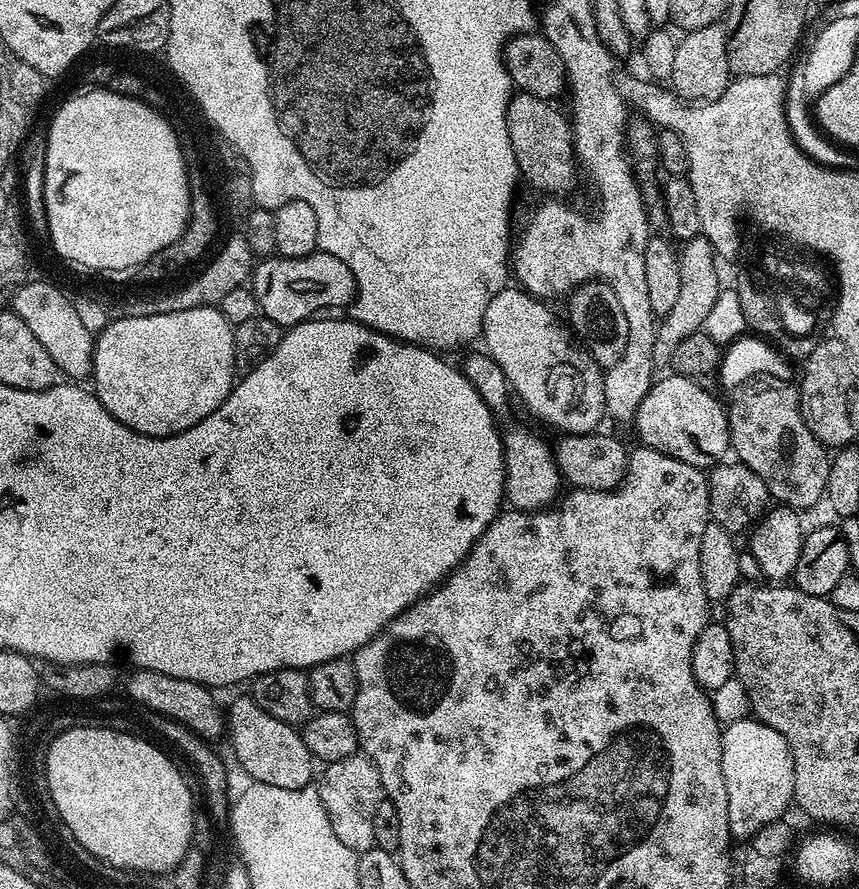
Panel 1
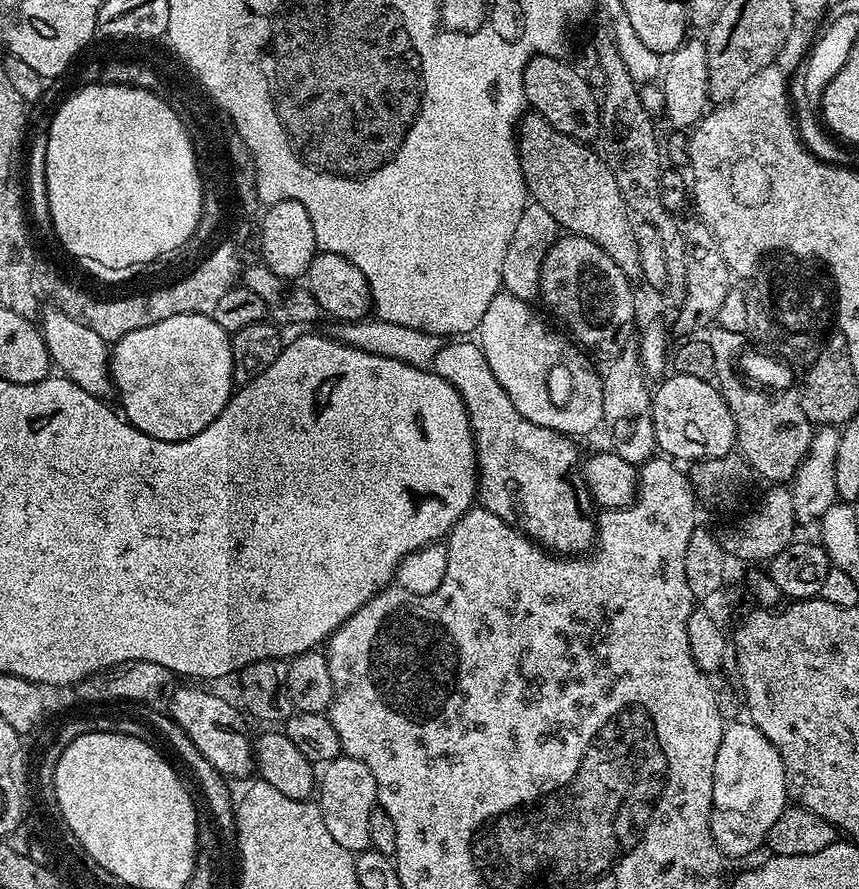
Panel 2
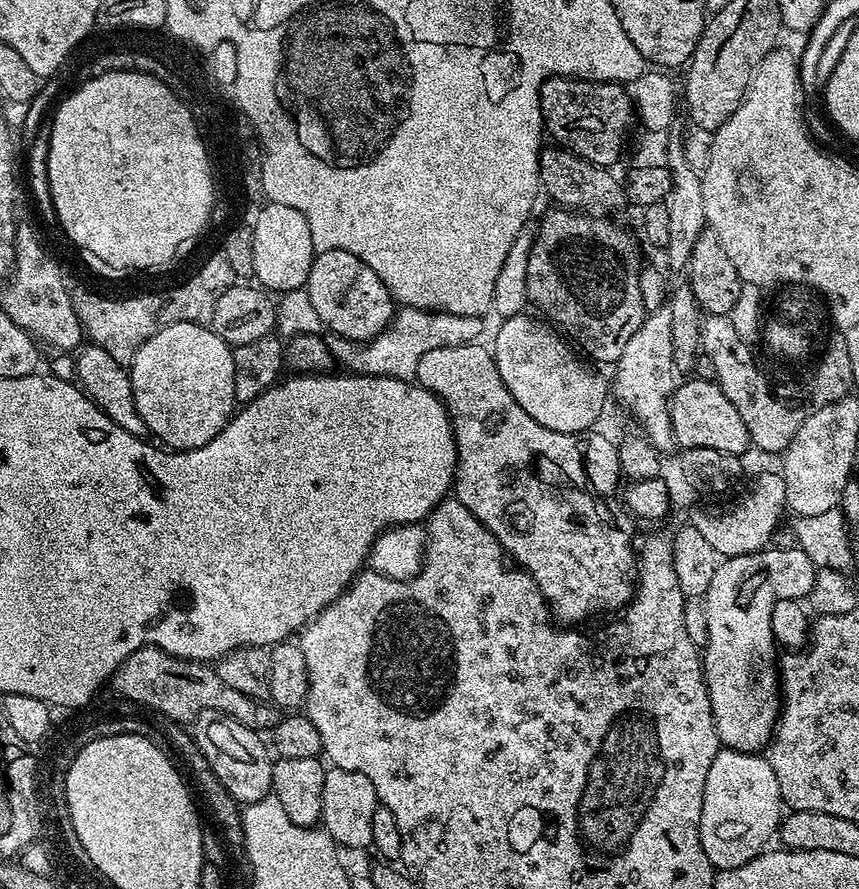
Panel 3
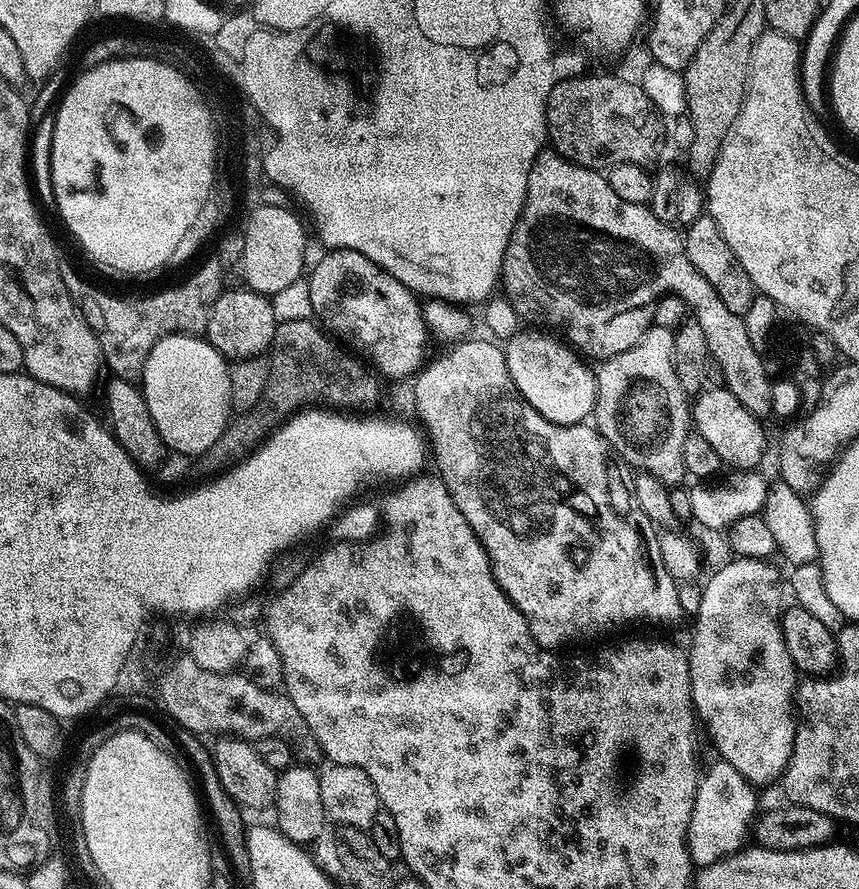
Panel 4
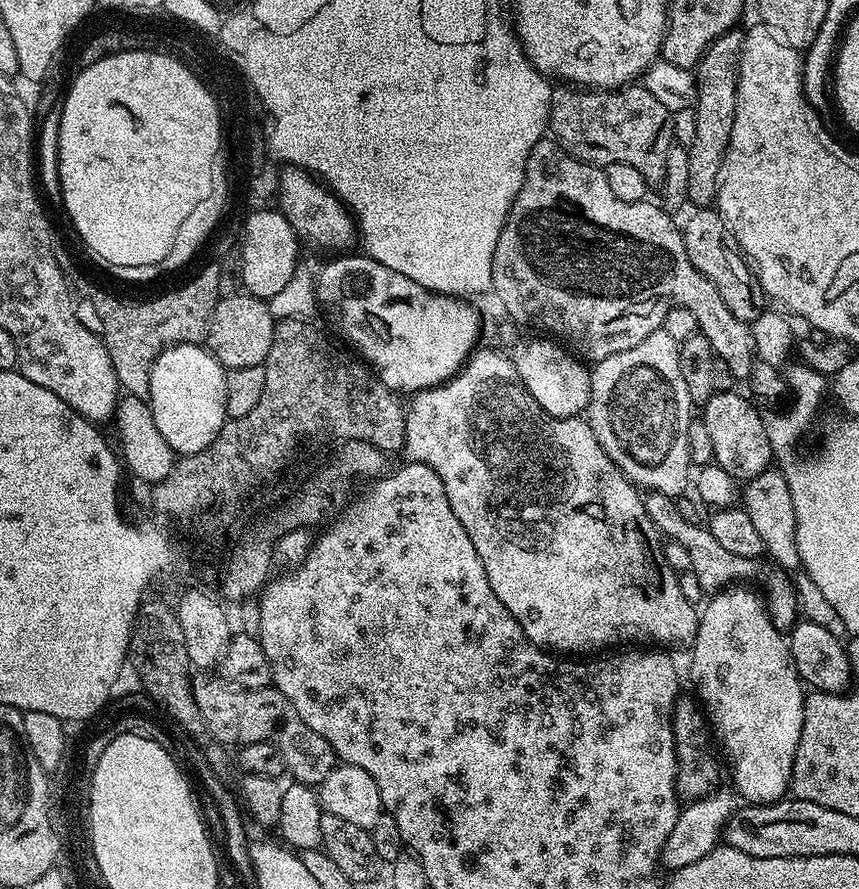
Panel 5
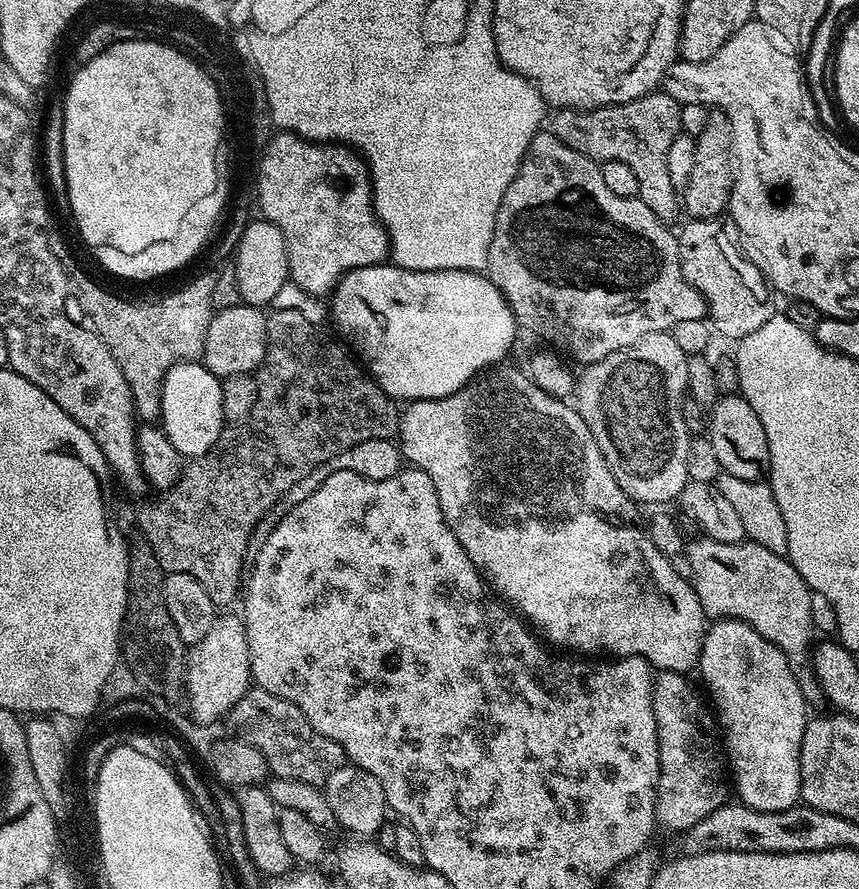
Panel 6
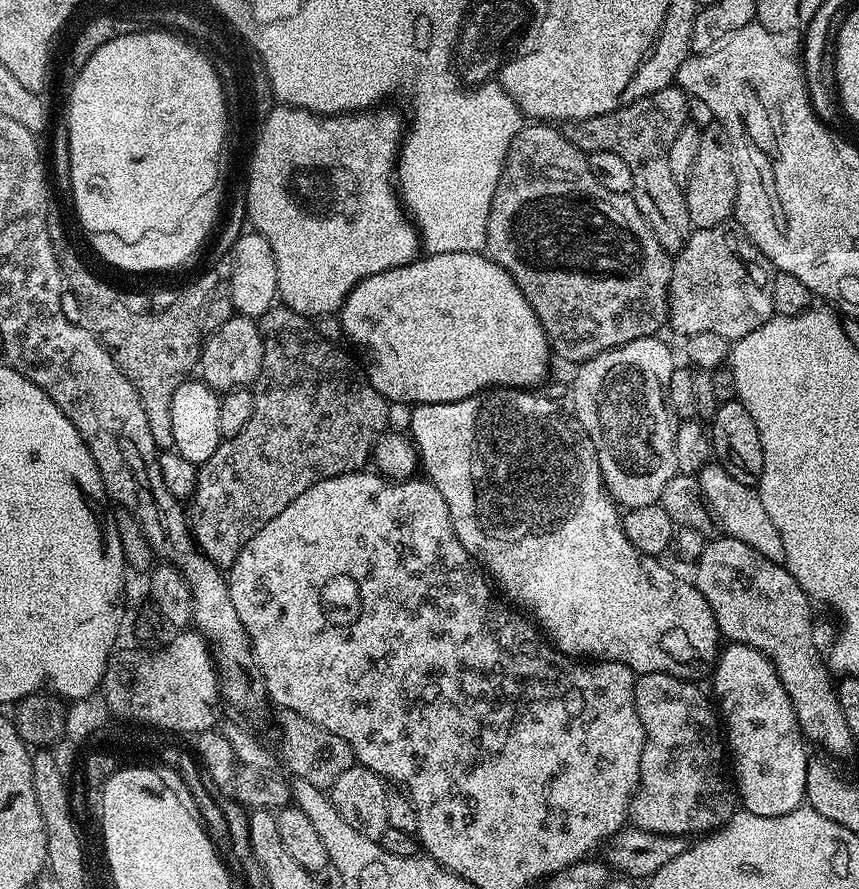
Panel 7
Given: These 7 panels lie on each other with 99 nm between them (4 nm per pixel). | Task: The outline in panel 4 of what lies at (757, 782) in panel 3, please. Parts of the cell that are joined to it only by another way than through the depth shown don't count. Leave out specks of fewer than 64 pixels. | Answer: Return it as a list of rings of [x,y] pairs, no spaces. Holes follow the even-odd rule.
[[[723,762],[707,765],[696,788],[694,810],[688,827],[688,849],[697,869],[710,866],[727,856],[733,856],[749,843],[757,819],[757,789],[746,777]]]

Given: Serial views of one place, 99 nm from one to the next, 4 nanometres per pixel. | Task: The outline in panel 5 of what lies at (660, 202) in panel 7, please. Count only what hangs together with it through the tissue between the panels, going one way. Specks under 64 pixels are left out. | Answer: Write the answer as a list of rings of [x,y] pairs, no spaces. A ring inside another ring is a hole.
[[[556,86],[548,111],[551,139],[583,164],[607,166],[626,162],[634,166],[649,186],[659,186],[666,174],[666,154],[672,148],[673,113],[650,90],[625,86],[615,90],[585,90],[580,86]]]

